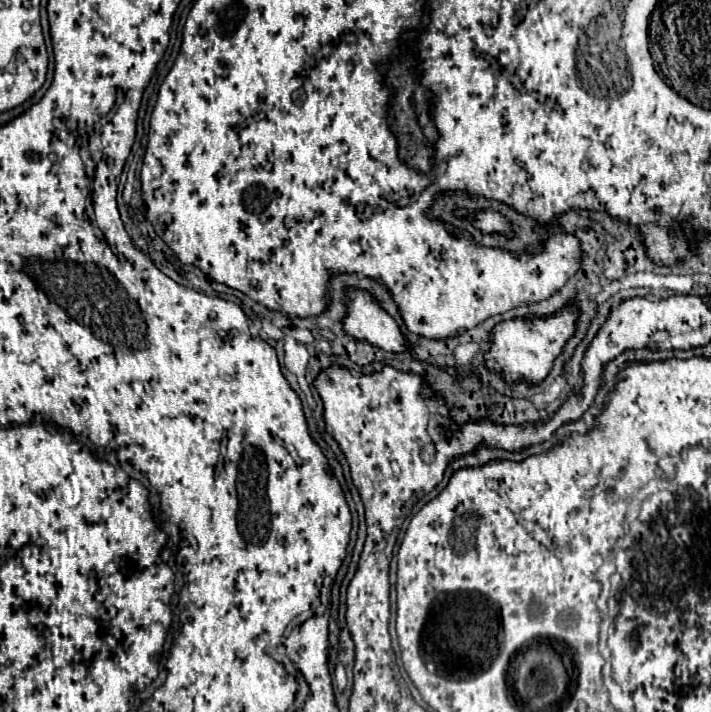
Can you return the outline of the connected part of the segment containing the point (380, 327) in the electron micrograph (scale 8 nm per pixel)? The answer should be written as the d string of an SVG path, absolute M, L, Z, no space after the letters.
M350 290L350 304L344 328L354 338L366 340L388 352L404 352L408 348L396 322L378 304L374 304L368 292Z

